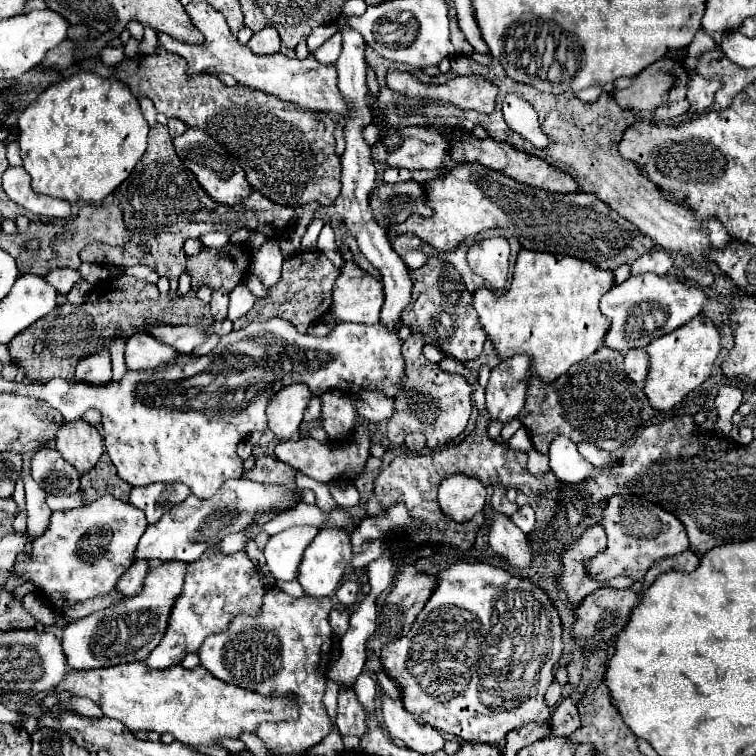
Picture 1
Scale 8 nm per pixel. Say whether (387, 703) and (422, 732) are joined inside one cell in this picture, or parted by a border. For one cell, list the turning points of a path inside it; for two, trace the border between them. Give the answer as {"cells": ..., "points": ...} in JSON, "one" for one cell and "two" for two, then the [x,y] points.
{"cells":"one","points":[[405,720]]}

